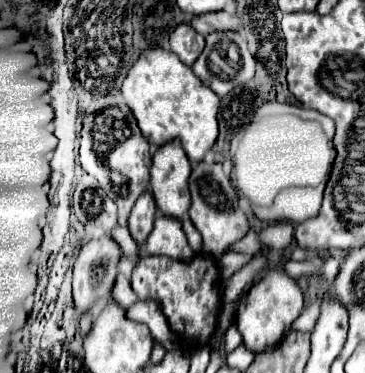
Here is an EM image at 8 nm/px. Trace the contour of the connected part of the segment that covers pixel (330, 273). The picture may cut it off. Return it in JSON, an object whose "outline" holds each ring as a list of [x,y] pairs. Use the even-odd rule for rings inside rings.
{"outline":[[[329,258],[323,266],[323,274],[327,278],[327,282],[335,282],[337,274],[339,274],[339,268],[341,268],[341,262],[337,258]]]}

